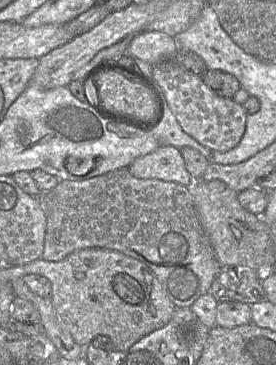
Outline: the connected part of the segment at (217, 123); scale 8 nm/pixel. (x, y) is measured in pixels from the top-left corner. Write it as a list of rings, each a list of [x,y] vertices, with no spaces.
[[[173,57],[153,65],[150,75],[160,88],[165,107],[173,113],[183,131],[211,151],[226,152],[236,147],[246,130],[247,113],[232,98],[214,93],[203,81],[180,66]]]

